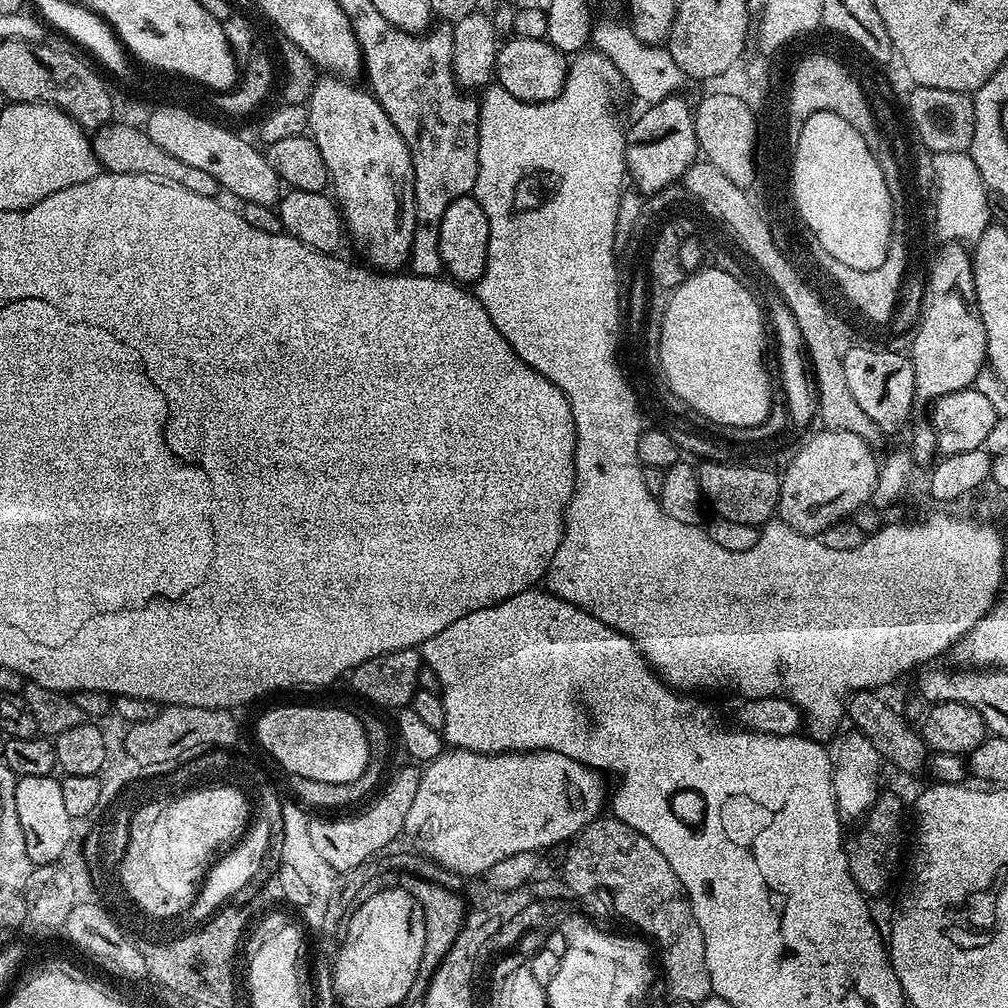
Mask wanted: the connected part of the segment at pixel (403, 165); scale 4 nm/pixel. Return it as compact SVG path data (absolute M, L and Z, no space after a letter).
M324 74L317 79L313 88L312 96L306 103L308 109L308 132L313 140L316 141L318 150L322 150L322 162L326 162L326 170L330 181L330 192L334 197L335 203L340 209L341 217L344 221L344 227L347 235L352 236L354 243L360 247L360 252L365 256L367 263L373 269L383 270L385 273L392 274L409 263L412 255L412 243L414 242L414 230L416 229L416 199L414 198L414 166L410 158L410 150L406 146L406 142L402 138L402 134L398 134L398 130L394 126L394 122L390 122L390 114L377 102L371 91L365 90L363 87L355 88L355 83L349 82L341 77L331 74Z

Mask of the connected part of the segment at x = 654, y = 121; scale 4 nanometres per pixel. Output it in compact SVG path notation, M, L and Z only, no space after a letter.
M675 94L657 104L647 105L645 112L636 121L631 122L628 128L632 133L632 140L636 143L625 152L625 156L631 161L635 181L645 190L653 190L667 183L698 153L694 112L690 104L688 108L682 97L683 95Z

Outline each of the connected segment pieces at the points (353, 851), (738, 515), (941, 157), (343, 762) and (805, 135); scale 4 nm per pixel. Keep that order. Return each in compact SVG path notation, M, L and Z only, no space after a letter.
M405 763L398 770L396 780L392 780L392 787L388 788L385 798L375 804L372 811L365 813L360 820L350 819L342 824L324 824L319 818L312 818L309 830L315 852L333 871L346 873L354 869L358 863L365 863L378 855L380 851L391 849L393 847L391 844L404 832L406 814L410 814L410 805L418 795L420 774L421 769L415 763Z
M706 460L696 468L696 477L707 507L715 515L730 518L730 522L746 522L757 526L769 523L777 515L780 506L780 476L773 469Z
M937 152L931 159L936 203L935 235L944 242L974 242L994 220L990 193L984 186L984 179L974 158L968 152Z
M288 704L285 708L272 708L269 712L264 712L256 720L256 736L260 739L260 744L285 768L285 773L302 775L303 778L312 778L319 782L328 783L344 783L344 782L354 782L364 770L367 768L368 762L368 744L367 744L367 734L364 732L363 722L359 715L352 712L347 712L344 708L311 708L308 704Z
M810 114L800 128L797 156L794 158L800 219L805 226L813 228L815 236L820 236L822 250L826 250L826 254L845 266L872 268L884 256L884 191L887 189L886 178L882 178L882 170L874 154L870 154L862 134L858 134L846 118L838 118L838 114Z

